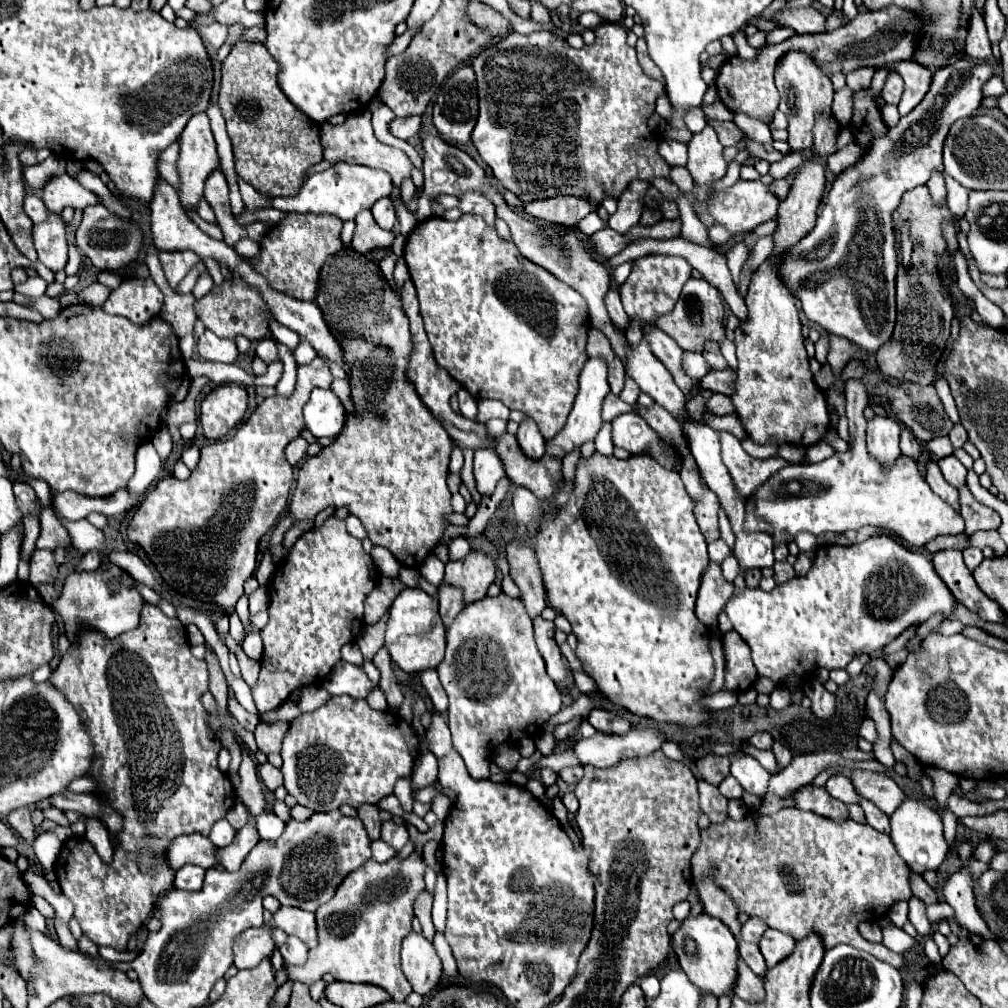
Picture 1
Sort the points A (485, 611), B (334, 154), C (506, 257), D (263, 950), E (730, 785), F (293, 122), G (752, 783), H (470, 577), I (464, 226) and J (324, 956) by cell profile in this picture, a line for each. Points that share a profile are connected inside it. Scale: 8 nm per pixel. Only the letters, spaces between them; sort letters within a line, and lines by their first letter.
A
B
C I
D
E
F
G
H
J

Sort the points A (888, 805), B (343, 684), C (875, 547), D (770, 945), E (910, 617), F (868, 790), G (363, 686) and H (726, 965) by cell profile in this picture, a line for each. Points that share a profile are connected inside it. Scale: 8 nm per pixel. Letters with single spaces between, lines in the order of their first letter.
A F
B G
C E
D
H

